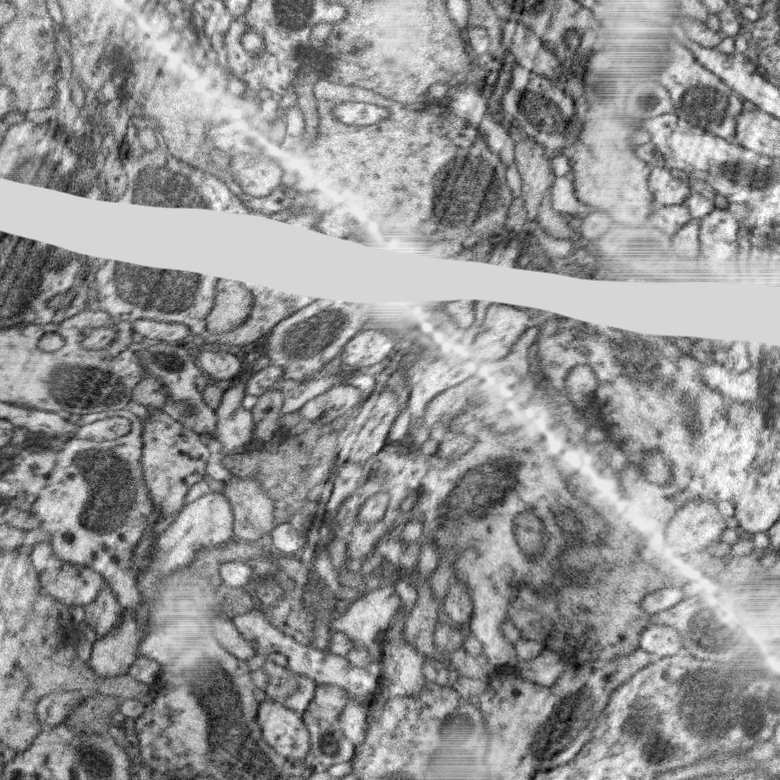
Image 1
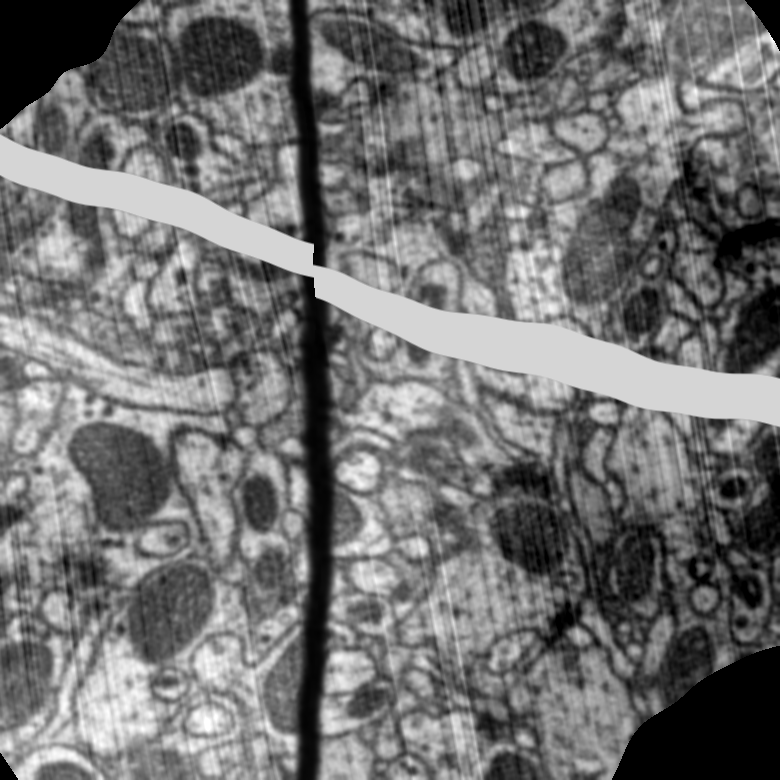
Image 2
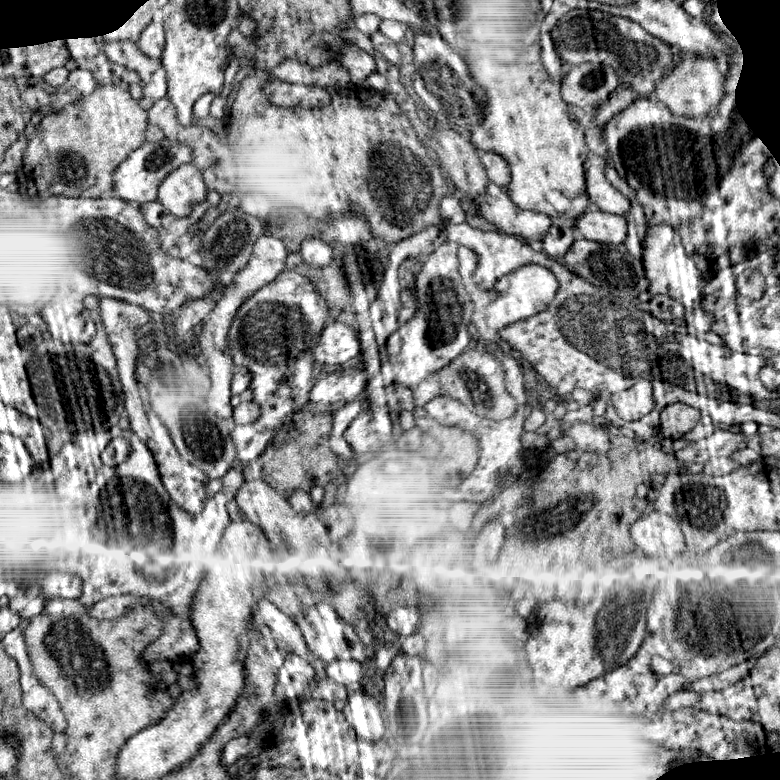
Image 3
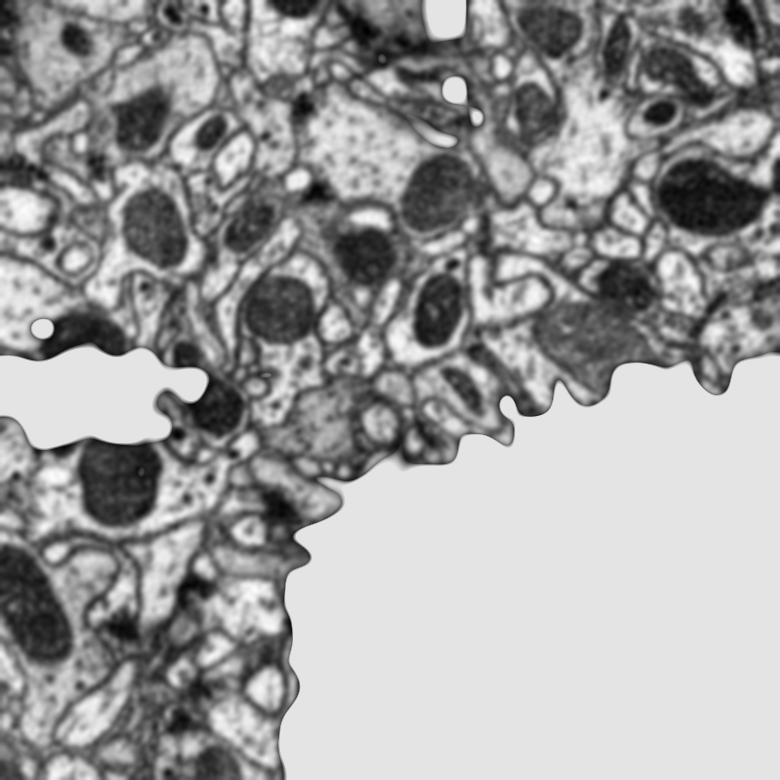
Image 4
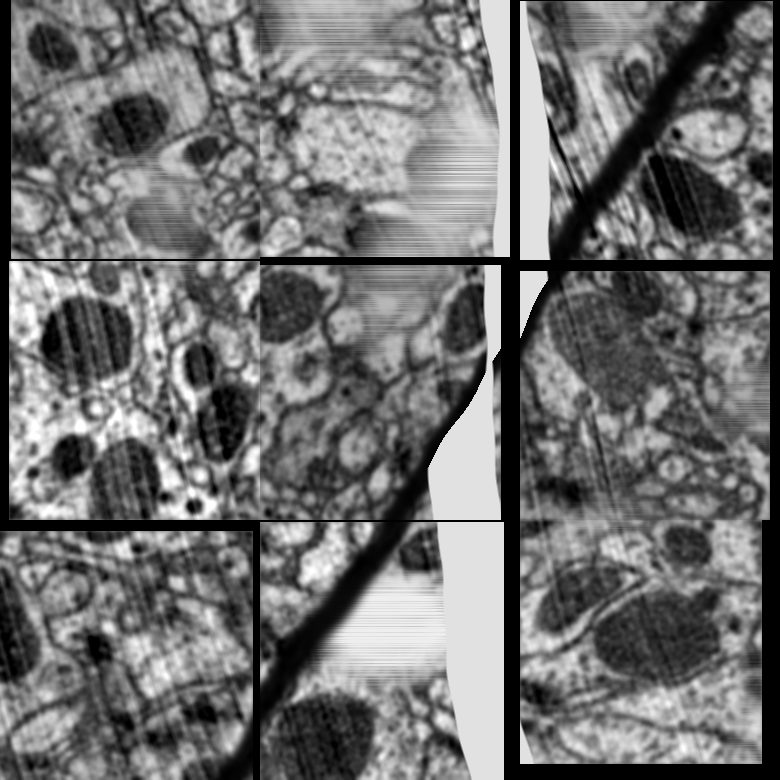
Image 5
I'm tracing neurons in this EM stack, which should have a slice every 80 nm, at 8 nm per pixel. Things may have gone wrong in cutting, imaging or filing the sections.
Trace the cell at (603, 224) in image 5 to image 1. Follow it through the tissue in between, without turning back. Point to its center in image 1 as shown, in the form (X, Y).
(670, 219)

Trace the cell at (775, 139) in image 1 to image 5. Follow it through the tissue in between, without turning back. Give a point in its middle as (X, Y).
(716, 131)

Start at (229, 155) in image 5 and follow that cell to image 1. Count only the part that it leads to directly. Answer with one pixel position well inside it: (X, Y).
(256, 177)

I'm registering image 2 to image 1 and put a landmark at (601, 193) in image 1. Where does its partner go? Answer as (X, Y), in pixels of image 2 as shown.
(628, 440)

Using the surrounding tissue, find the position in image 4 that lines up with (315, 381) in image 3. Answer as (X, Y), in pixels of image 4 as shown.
(321, 357)

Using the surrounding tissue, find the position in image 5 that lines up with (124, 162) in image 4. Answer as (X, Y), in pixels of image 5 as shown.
(113, 166)

